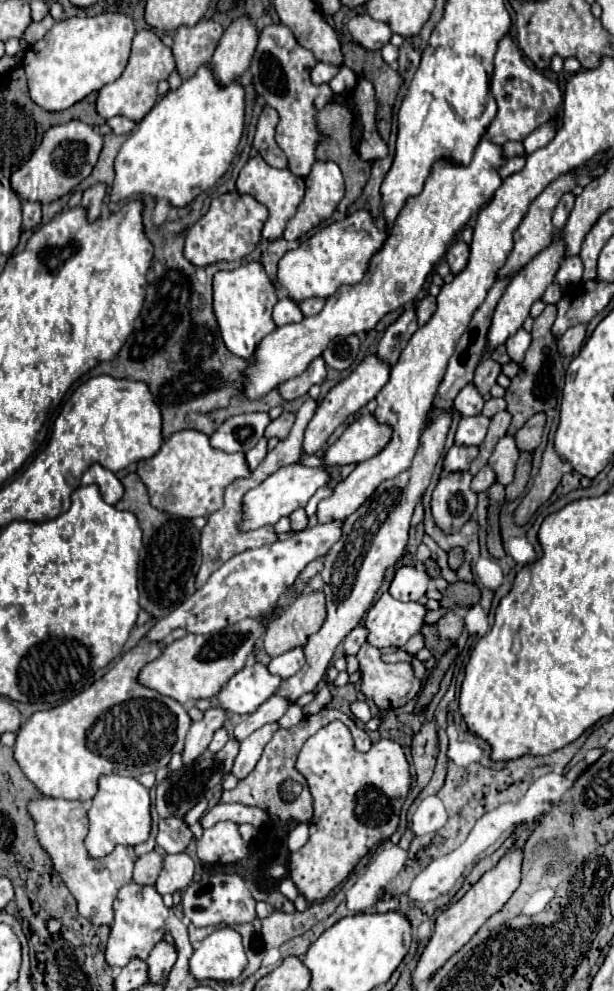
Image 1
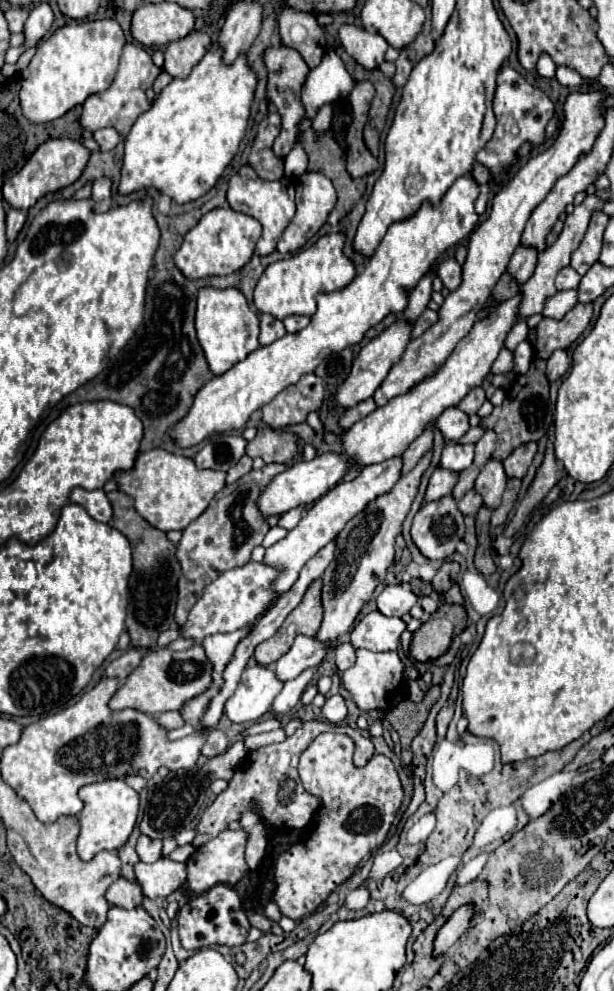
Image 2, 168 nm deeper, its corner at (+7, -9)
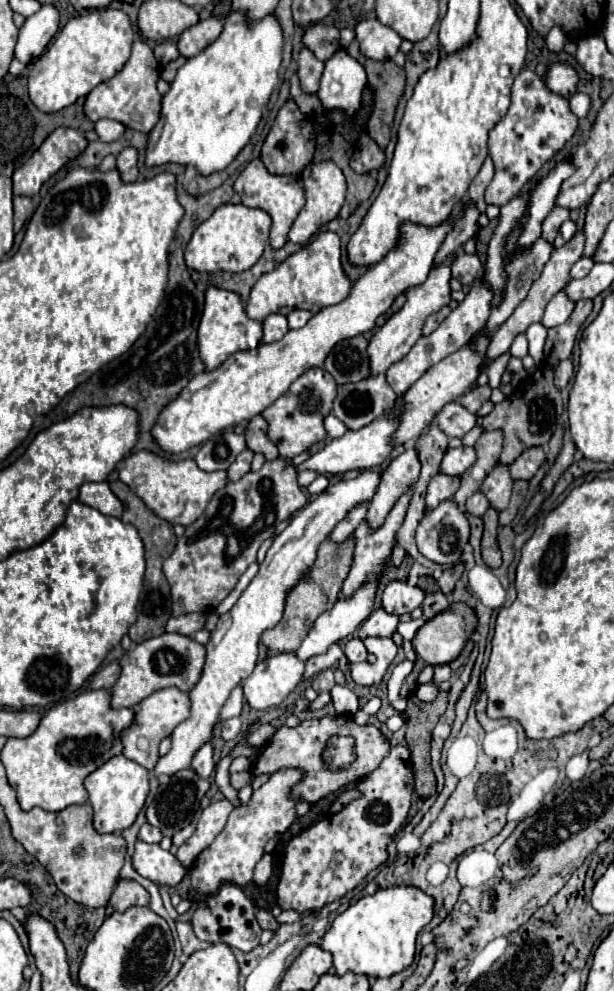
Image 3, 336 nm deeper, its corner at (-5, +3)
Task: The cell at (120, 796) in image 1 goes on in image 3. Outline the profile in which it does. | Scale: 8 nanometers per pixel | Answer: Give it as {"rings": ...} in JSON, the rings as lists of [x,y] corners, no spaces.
{"rings":[[[119,754],[105,762],[101,768],[97,768],[95,772],[91,772],[85,778],[85,788],[89,792],[89,802],[95,810],[93,818],[95,830],[101,834],[115,834],[129,828],[135,822],[139,810],[143,808],[145,798],[149,794],[149,772],[137,762]]]}

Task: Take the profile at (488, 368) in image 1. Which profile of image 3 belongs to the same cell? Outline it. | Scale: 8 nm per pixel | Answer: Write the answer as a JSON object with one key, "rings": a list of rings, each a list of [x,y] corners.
{"rings":[[[485,384],[485,386],[477,386],[477,388],[469,390],[459,402],[461,402],[469,412],[477,412],[477,410],[481,408],[481,404],[483,404],[485,400],[489,400],[489,396],[491,396],[491,388],[489,388],[489,384]]]}

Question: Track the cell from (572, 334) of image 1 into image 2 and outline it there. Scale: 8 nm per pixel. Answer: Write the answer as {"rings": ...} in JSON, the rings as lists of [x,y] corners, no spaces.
{"rings":[[[555,350],[551,354],[551,358],[547,360],[547,378],[549,378],[549,382],[559,380],[567,372],[567,368],[569,368],[569,358],[567,358],[565,350]]]}

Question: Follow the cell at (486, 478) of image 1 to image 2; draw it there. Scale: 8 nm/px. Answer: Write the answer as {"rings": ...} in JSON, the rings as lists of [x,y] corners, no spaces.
{"rings":[[[469,490],[469,492],[457,502],[457,506],[459,506],[459,510],[461,510],[465,516],[475,516],[477,510],[483,506],[483,500],[481,500],[481,496],[477,496],[477,492]]]}

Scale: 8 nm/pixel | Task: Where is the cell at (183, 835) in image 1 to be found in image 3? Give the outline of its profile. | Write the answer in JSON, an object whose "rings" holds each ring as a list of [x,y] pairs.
{"rings":[[[147,822],[141,826],[139,836],[141,836],[141,840],[143,840],[143,842],[149,842],[149,844],[151,844],[151,842],[159,844],[159,842],[161,842],[161,838],[163,838],[161,830],[159,830],[159,828],[153,828],[153,826],[151,826],[151,824],[147,824]]]}

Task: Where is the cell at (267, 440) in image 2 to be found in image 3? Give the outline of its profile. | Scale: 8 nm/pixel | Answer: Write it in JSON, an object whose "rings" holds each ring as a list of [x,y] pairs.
{"rings":[[[263,416],[251,418],[245,430],[245,438],[247,438],[247,448],[253,452],[263,452],[267,460],[275,460],[279,456],[277,446],[267,438],[267,424]]]}

